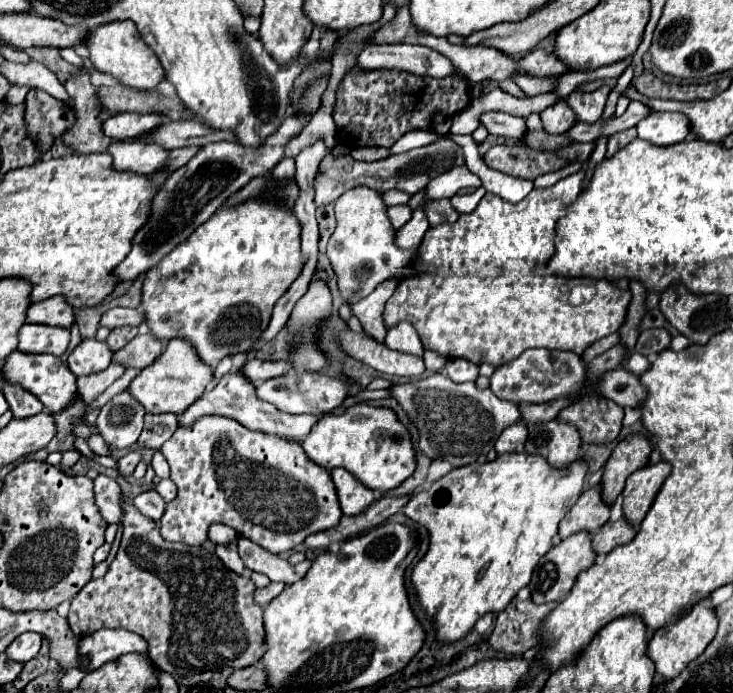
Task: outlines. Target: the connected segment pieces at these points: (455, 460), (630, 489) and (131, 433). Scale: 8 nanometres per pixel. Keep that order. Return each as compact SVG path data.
M434 373L426 379L394 385L390 389L420 431L420 451L430 459L446 459L456 467L478 461L478 455L486 459L500 431L522 417L516 403L496 397L490 389L478 389L472 381L454 383L444 373Z
M660 461L656 465L646 465L638 469L624 487L624 517L630 519L630 523L638 529L642 519L646 517L650 505L654 503L660 487L668 479L672 467L666 461Z
M122 391L100 409L96 429L112 449L124 449L140 437L144 415L146 409L128 391Z

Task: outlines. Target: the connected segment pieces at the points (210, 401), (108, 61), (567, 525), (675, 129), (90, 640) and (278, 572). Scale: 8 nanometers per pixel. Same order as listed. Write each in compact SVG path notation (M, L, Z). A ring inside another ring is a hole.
M240 369L226 373L212 389L208 389L196 403L192 403L192 407L188 407L184 411L184 415L180 417L180 423L190 425L194 419L204 417L204 415L224 415L224 417L236 419L238 423L242 423L248 429L264 431L264 433L272 433L272 435L280 435L280 437L288 437L288 439L296 439L296 441L302 441L310 433L312 425L322 417L322 415L318 415L318 417L316 415L288 415L288 413L278 411L272 403L262 401L256 395L256 387L242 375Z
M132 21L106 23L104 27L98 27L96 31L92 31L86 47L90 51L94 69L116 77L122 85L128 85L132 89L138 89L138 91L156 89L160 85L160 81L166 77L164 67L158 61L156 53L144 43L144 39L140 37L140 33L136 31L136 25Z
M598 483L586 489L576 501L576 505L566 513L566 517L560 523L558 537L564 539L580 529L594 533L600 529L600 525L608 521L608 517L610 517L610 505L602 501L602 487Z
M678 111L668 113L650 113L644 117L638 125L638 137L644 141L650 141L654 145L674 145L684 141L692 129L688 117L684 117Z
M124 629L94 631L80 639L78 651L80 655L88 659L88 665L84 671L98 669L100 665L108 663L110 659L116 659L126 653L148 653L148 649L144 647L144 639Z
M246 537L238 539L238 553L250 571L264 573L270 577L270 581L282 581L288 585L300 581L312 565L308 559L298 563L298 565L290 565L286 559L266 551L264 547L256 545L254 541L250 541Z

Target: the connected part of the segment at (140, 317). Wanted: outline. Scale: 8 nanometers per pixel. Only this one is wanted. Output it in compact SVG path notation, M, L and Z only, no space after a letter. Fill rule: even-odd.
M116 307L116 309L110 309L110 311L102 317L100 325L110 327L110 329L116 329L116 327L122 327L122 325L136 325L136 327L140 327L140 325L144 325L144 321L146 321L144 311Z

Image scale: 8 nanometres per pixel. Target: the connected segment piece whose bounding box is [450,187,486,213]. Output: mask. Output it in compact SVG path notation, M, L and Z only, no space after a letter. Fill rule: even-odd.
M480 187L480 189L476 189L474 193L466 193L466 195L456 195L456 197L452 197L450 201L452 201L452 205L454 205L454 209L458 211L458 213L472 213L476 207L478 207L478 203L480 203L480 199L484 197L484 187Z

